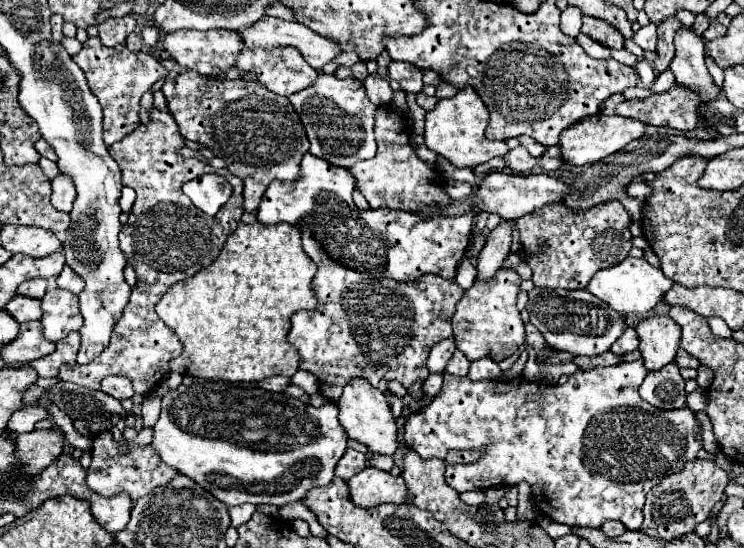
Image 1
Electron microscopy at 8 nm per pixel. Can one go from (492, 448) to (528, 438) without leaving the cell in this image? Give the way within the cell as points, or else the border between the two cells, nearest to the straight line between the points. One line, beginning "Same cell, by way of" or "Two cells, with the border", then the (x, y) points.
Same cell, by way of (509, 449)

